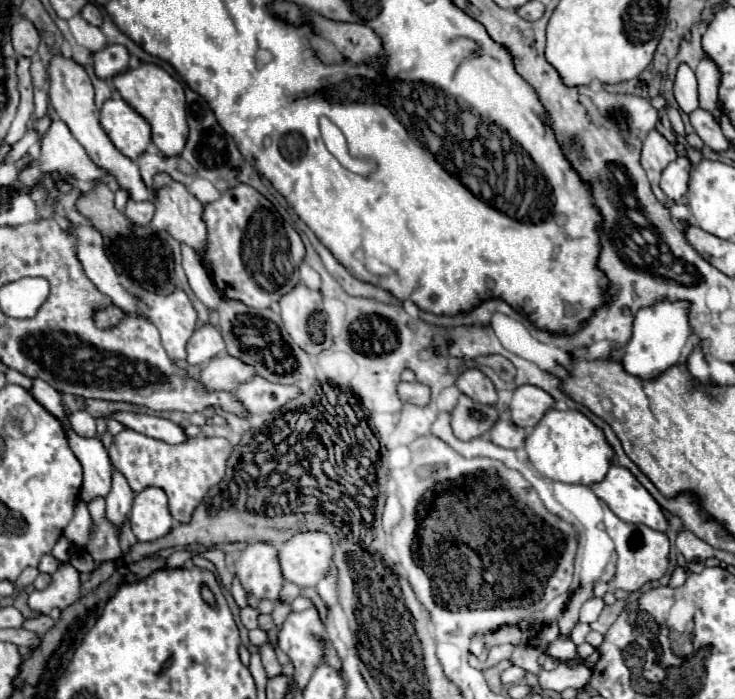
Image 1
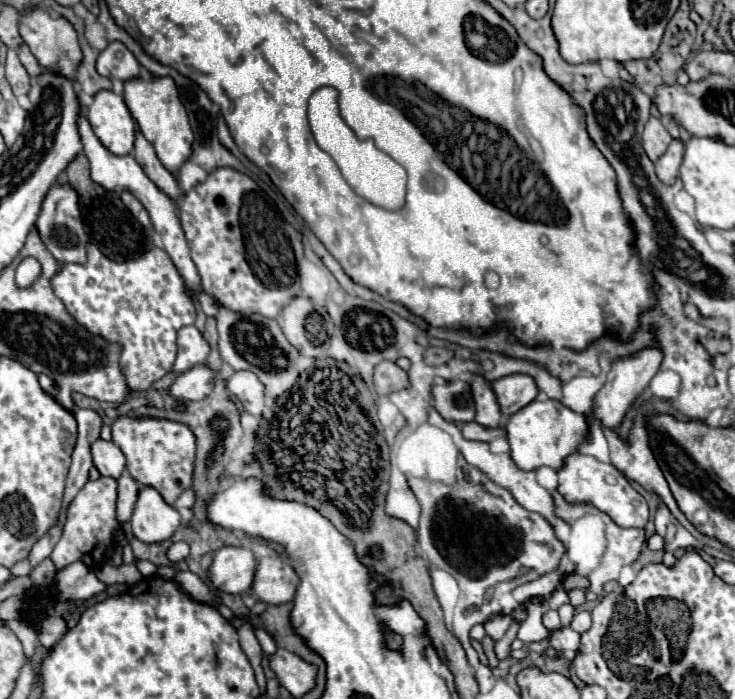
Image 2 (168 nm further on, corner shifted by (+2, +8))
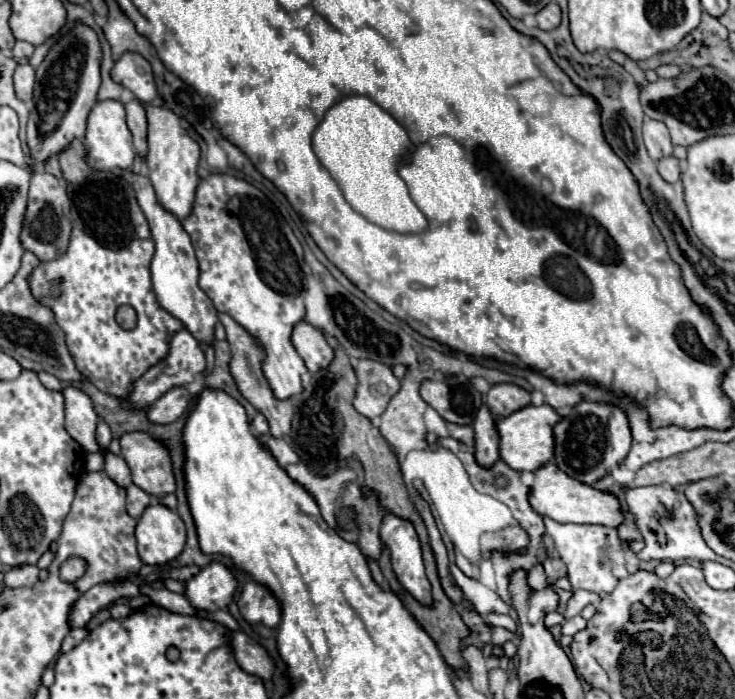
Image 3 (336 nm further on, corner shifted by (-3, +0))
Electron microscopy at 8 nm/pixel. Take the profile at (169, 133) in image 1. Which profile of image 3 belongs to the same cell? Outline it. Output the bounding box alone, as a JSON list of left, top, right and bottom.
[145,105,199,219]

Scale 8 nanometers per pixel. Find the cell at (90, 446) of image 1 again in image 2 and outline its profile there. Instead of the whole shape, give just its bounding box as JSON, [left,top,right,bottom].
[92,439,124,479]

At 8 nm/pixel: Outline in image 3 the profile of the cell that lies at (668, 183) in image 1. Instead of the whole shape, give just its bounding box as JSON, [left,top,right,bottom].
[657,157,681,183]

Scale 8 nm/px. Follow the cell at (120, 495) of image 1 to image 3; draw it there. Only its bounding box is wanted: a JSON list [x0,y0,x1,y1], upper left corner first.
[127,485,151,519]

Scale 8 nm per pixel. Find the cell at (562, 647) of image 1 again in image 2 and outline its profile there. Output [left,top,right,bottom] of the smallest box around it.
[518,599,552,641]

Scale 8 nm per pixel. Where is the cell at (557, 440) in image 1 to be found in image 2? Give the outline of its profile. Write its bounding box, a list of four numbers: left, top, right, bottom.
[504,399,588,471]

